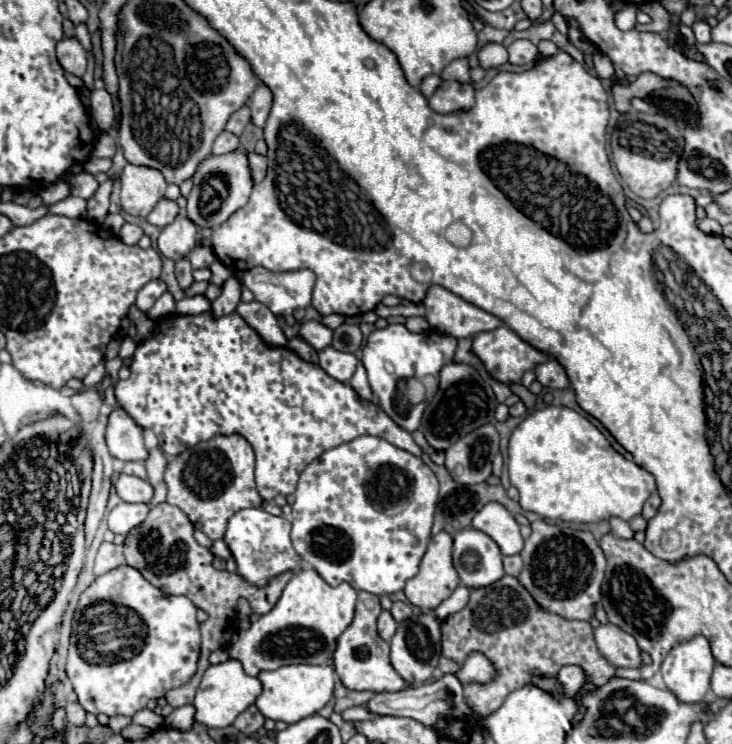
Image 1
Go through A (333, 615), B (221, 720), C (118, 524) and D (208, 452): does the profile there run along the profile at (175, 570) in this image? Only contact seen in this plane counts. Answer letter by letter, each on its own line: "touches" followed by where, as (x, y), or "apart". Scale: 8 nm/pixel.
A: touches (279, 597)
B: touches (199, 683)
C: touches (142, 522)
D: touches (183, 512)

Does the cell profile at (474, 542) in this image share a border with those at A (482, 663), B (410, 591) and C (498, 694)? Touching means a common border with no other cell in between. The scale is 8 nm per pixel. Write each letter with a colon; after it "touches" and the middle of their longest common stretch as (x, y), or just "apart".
A: apart
B: touches (451, 559)
C: touches (488, 585)

